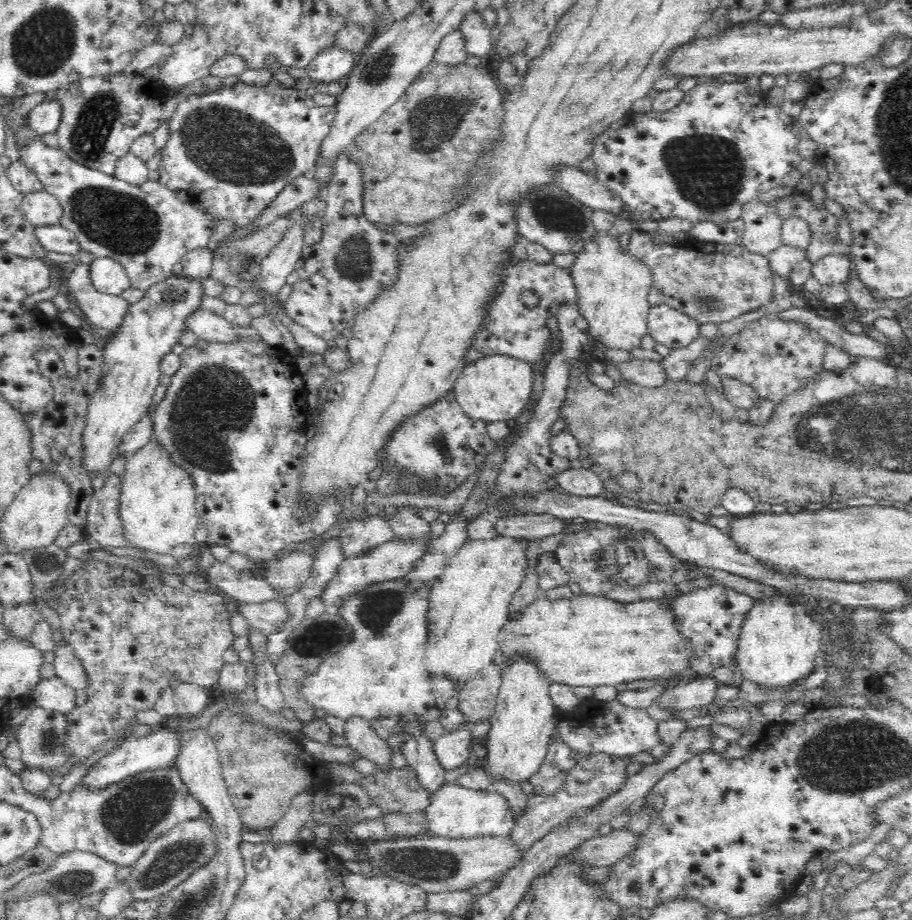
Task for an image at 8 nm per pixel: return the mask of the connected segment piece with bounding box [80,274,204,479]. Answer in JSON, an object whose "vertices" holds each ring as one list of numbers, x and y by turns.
{"vertices":[[183,274,172,275,171,278,154,284,146,290,144,298,131,304,124,316,124,324,115,332,113,339,103,348,104,366,101,385,94,392,87,406,85,427,81,440,81,470,88,477,102,474,106,478,110,474,110,466,114,458,118,457,118,446,122,444,126,433,136,424,141,416,150,411,152,395,160,384,161,370,159,360,171,352,174,344,180,342,180,336,186,331,184,321,186,317,200,307,202,296,200,282,187,278]]}

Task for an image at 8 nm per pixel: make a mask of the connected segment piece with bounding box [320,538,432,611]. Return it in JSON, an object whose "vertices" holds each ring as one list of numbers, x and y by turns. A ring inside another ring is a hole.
{"vertices":[[394,538,386,544,382,544,361,556,344,559,337,568,336,574,327,582,326,588,321,592,320,598,326,610,339,610,346,602,350,600,356,592,380,582,396,580,405,577,413,568,414,562,420,560,432,542,416,545,414,543,400,543]]}

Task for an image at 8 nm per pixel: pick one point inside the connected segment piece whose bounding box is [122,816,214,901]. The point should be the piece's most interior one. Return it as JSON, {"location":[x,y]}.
{"location":[169,860]}

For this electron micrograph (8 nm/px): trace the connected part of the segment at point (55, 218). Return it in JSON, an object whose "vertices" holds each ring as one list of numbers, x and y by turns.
{"vertices":[[42,190,25,194,21,211,28,222,35,227,41,227,59,224,63,208,54,195]]}

